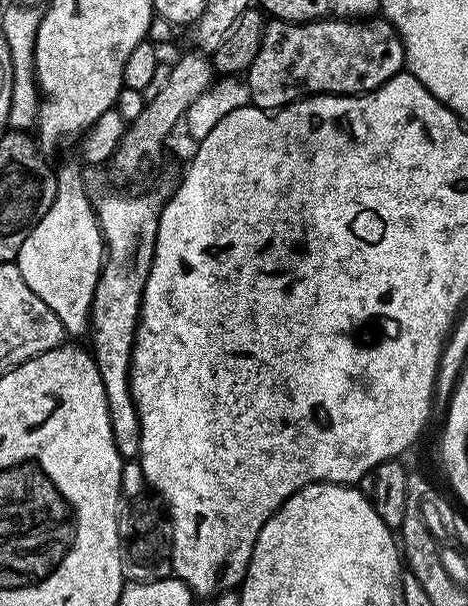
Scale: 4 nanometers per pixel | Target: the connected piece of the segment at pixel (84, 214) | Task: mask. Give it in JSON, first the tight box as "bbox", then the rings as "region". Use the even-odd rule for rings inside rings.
{"bbox":[17,167,105,336],"region":[[[63,167],[57,171],[55,180],[55,196],[53,197],[53,205],[49,205],[49,213],[45,213],[45,217],[35,219],[33,225],[35,228],[30,228],[27,231],[24,244],[21,245],[19,256],[17,258],[17,266],[21,277],[25,277],[25,285],[29,285],[29,289],[33,289],[33,293],[37,293],[37,297],[41,297],[41,301],[45,301],[45,305],[49,305],[49,309],[53,309],[53,313],[57,313],[57,317],[61,321],[64,332],[68,336],[83,335],[86,336],[89,331],[91,321],[91,306],[93,305],[93,293],[97,289],[97,281],[100,273],[103,272],[103,260],[105,258],[105,244],[103,241],[103,230],[99,228],[99,218],[95,216],[92,196],[87,196],[87,183],[83,180],[83,171],[79,167]]]}

